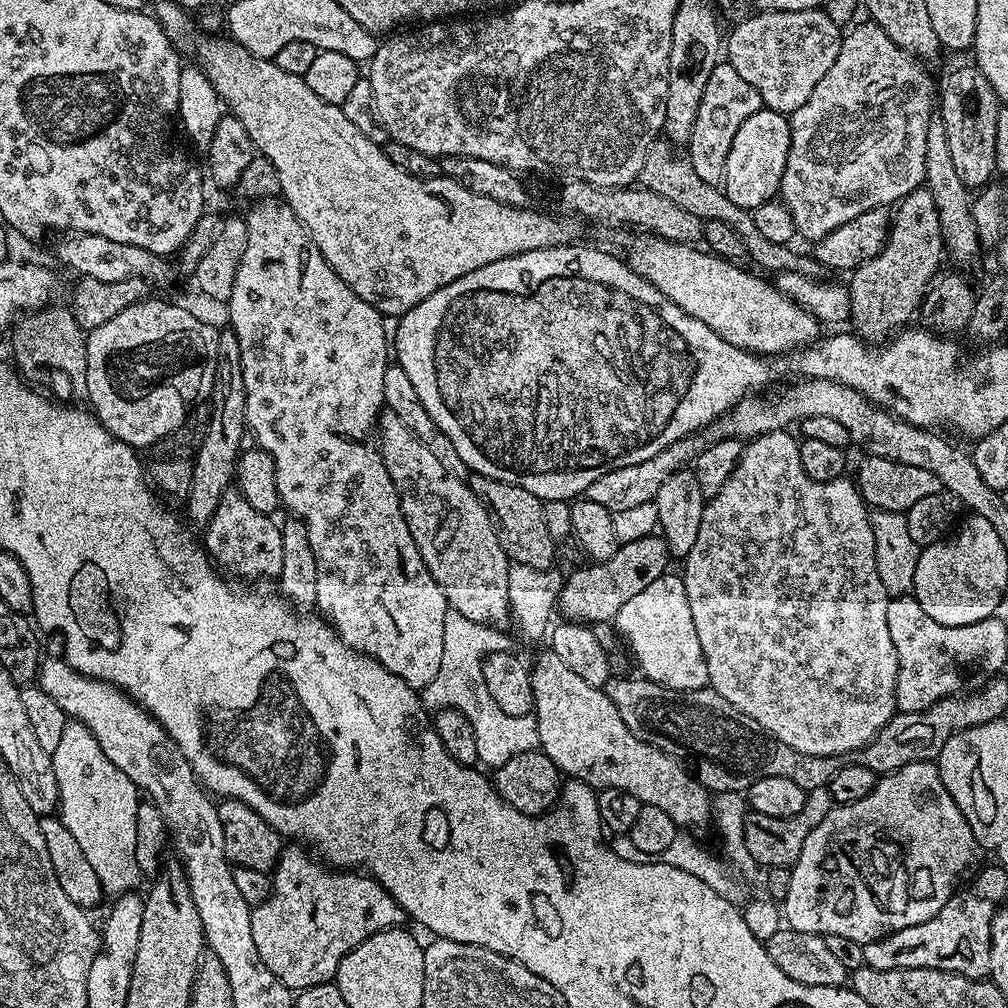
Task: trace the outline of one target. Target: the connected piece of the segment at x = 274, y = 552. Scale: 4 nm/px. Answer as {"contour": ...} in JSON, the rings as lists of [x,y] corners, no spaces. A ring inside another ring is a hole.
{"contour":[[[233,486],[226,489],[218,502],[218,510],[214,510],[214,518],[210,518],[206,526],[205,532],[208,533],[202,536],[212,563],[221,573],[229,577],[237,576],[232,578],[240,582],[260,582],[256,580],[263,576],[279,577],[282,570],[282,534],[280,524],[272,519],[271,515],[254,510],[239,488]]]}

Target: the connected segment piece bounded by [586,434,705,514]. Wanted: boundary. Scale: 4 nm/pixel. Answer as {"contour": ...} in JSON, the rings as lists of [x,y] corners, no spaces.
{"contour":[[[696,434],[687,436],[666,446],[666,450],[654,454],[654,458],[646,462],[638,462],[634,466],[622,466],[618,470],[610,470],[602,474],[602,478],[594,478],[594,482],[590,482],[586,493],[587,500],[598,502],[598,506],[606,506],[606,510],[610,510],[613,514],[622,510],[630,510],[633,506],[653,503],[658,490],[662,490],[662,482],[666,482],[670,474],[685,471],[704,449],[705,441],[699,440],[700,438]]]}

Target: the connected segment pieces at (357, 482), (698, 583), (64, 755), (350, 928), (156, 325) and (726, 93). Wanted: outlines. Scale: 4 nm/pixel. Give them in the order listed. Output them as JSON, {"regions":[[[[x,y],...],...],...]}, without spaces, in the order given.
{"regions":[[[[283,199],[257,200],[246,212],[246,251],[242,254],[242,262],[238,266],[238,274],[234,278],[234,290],[226,302],[230,330],[238,338],[238,348],[242,350],[242,382],[246,386],[246,418],[244,423],[255,443],[270,458],[274,458],[274,474],[280,495],[281,505],[289,508],[291,515],[304,523],[310,538],[310,546],[314,550],[314,558],[318,566],[318,594],[315,607],[332,629],[337,632],[342,642],[356,652],[378,661],[390,674],[398,674],[402,682],[412,688],[423,690],[438,674],[438,666],[442,666],[442,629],[446,623],[446,614],[450,611],[446,602],[446,594],[442,594],[442,586],[434,582],[430,570],[422,562],[422,554],[410,534],[410,526],[406,526],[406,517],[400,509],[400,499],[396,493],[390,474],[386,474],[386,466],[382,462],[377,428],[380,413],[385,407],[382,394],[382,378],[386,378],[386,370],[390,363],[390,340],[384,337],[385,317],[381,316],[374,306],[367,304],[322,258],[322,250],[310,238],[310,234],[302,226],[302,222],[290,210]]],[[[788,430],[767,432],[747,441],[740,461],[734,466],[730,478],[726,478],[726,486],[722,486],[722,490],[705,503],[702,526],[698,526],[698,539],[694,546],[690,546],[690,554],[682,560],[686,598],[690,598],[694,630],[698,630],[698,642],[702,642],[709,685],[726,698],[729,709],[746,714],[768,735],[778,738],[778,742],[786,742],[786,746],[802,754],[847,757],[854,750],[865,748],[898,711],[898,654],[890,638],[890,626],[886,626],[890,594],[882,586],[882,578],[878,578],[876,539],[870,509],[860,496],[859,487],[848,478],[830,482],[816,482],[810,478],[802,468],[800,440],[790,433]]],[[[73,719],[62,730],[58,750],[52,752],[52,765],[60,791],[58,819],[82,846],[82,854],[94,866],[105,893],[124,894],[135,889],[142,873],[134,862],[134,818],[141,802],[134,782],[106,758],[88,727]]],[[[324,866],[321,872],[312,872],[309,876],[300,872],[279,872],[272,876],[270,898],[252,908],[250,931],[254,934],[254,946],[258,946],[258,958],[266,962],[266,970],[290,989],[299,990],[335,981],[338,966],[350,950],[354,950],[367,936],[405,923],[402,906],[398,906],[390,893],[367,874],[337,870],[332,866]]],[[[155,298],[140,300],[134,306],[126,306],[122,314],[114,314],[110,322],[91,329],[87,337],[87,403],[99,418],[101,426],[132,448],[143,450],[166,439],[171,432],[179,433],[189,412],[203,405],[200,403],[203,400],[205,403],[212,395],[220,332],[203,324],[190,309],[180,304],[167,304]]],[[[721,62],[710,74],[702,102],[698,102],[698,118],[694,118],[694,130],[686,145],[688,161],[694,166],[702,182],[719,185],[726,170],[726,154],[730,154],[730,142],[738,134],[738,126],[750,118],[762,106],[758,90],[734,70],[734,66]]]]}

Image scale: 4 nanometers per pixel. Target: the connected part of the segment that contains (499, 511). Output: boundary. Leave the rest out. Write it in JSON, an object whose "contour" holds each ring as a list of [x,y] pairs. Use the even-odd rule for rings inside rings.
{"contour":[[[469,475],[466,483],[491,512],[492,521],[496,524],[498,542],[502,542],[502,550],[506,550],[512,564],[534,566],[534,570],[548,570],[555,565],[552,563],[556,560],[558,544],[552,540],[546,528],[545,501],[530,494],[530,490],[522,490],[522,486],[514,486],[510,482],[498,482],[485,476]]]}

